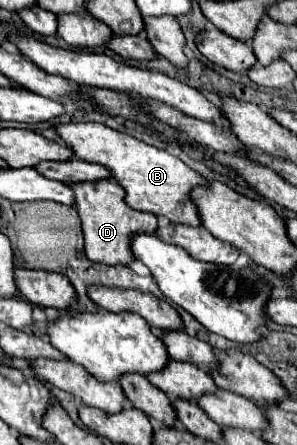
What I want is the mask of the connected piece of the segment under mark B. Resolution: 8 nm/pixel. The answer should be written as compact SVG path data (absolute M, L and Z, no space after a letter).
M65 123L57 127L57 133L63 137L67 147L73 149L77 159L105 165L111 171L113 179L127 191L125 201L133 209L163 215L171 223L183 223L191 227L201 225L197 205L191 201L189 193L195 187L205 185L205 179L177 157L169 155L163 149L147 145L131 135L113 131L101 123Z

